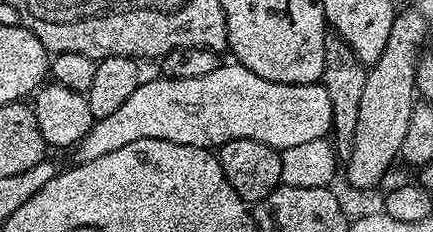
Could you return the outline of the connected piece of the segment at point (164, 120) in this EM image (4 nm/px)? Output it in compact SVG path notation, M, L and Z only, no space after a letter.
M224 62L213 73L205 77L189 77L188 79L169 79L158 77L140 82L129 98L109 117L92 122L89 133L77 144L79 159L86 161L105 157L105 153L113 153L125 145L133 145L133 141L142 139L164 139L181 145L193 145L218 149L229 141L248 139L261 141L276 149L286 149L302 145L307 141L327 139L332 130L333 105L330 104L329 93L322 82L317 83L274 83L265 81L265 77L257 77L241 64Z

